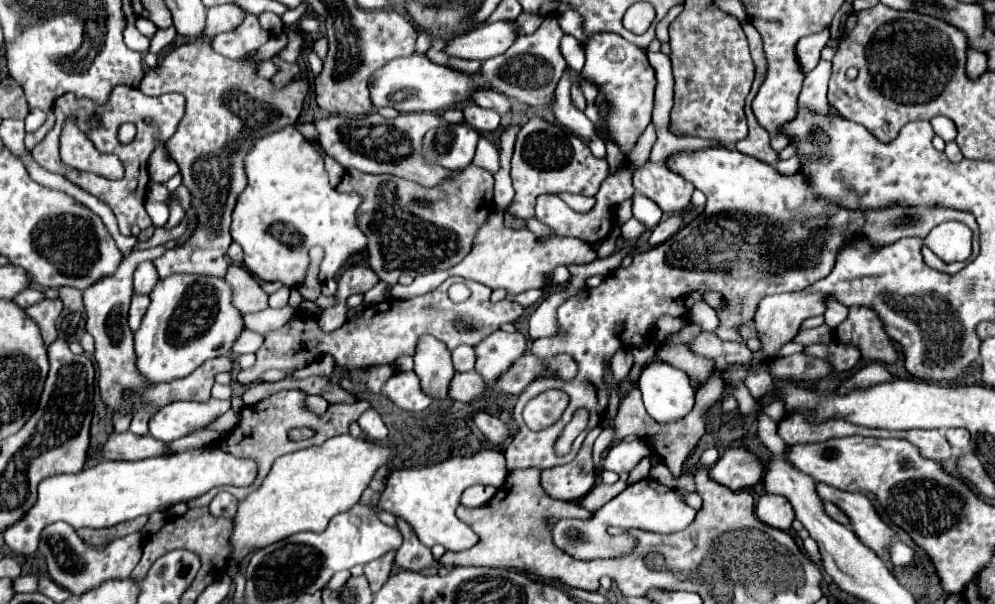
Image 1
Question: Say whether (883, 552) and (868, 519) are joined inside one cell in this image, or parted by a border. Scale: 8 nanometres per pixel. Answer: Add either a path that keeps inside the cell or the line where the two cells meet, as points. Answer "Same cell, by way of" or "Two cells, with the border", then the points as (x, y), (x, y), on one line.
Same cell, by way of (880, 535)

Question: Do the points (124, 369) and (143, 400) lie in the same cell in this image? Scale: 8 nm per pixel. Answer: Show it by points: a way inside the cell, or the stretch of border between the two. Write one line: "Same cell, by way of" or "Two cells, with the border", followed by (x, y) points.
Same cell, by way of (135, 385)

